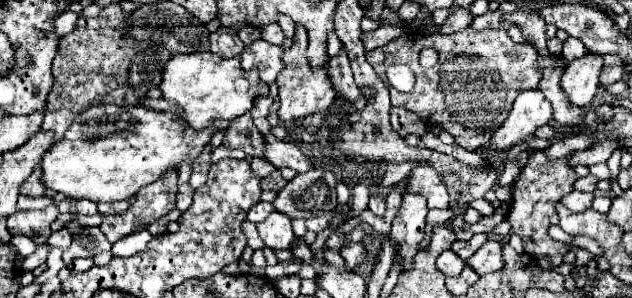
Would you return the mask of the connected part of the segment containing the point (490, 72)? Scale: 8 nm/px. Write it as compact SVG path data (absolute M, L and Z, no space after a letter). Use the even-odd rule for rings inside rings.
M466 28L454 32L452 36L402 32L384 50L394 52L396 62L408 64L416 74L416 86L408 94L388 86L392 106L404 106L428 124L442 124L442 128L456 138L456 144L470 152L490 142L492 134L504 124L506 116L510 114L518 92L538 88L542 78L538 68L534 68L538 60L534 48L512 42L506 30ZM426 46L432 46L440 52L438 64L432 68L422 68L418 64L420 50Z

